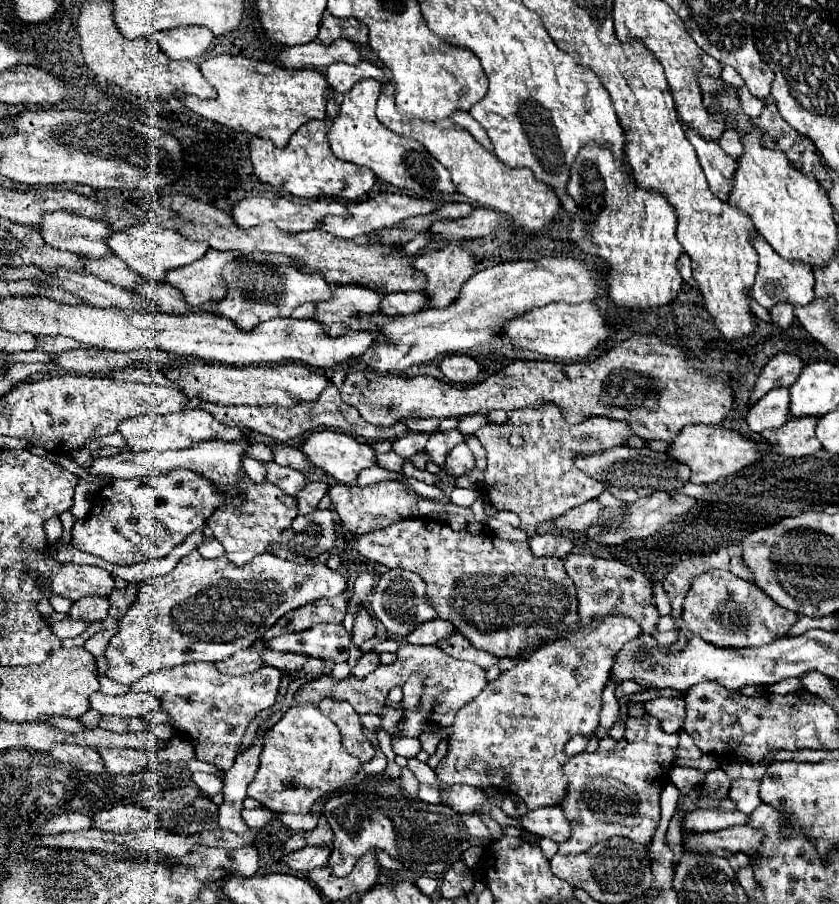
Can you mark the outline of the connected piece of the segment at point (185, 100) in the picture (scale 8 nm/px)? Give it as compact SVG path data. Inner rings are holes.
M219 55L219 57L209 57L201 63L201 73L205 75L207 83L215 87L217 97L215 99L199 99L199 97L179 97L179 101L189 107L191 111L221 123L229 129L235 131L245 131L249 135L259 135L263 139L273 141L277 147L285 147L291 139L291 135L307 121L311 119L325 119L325 105L327 105L327 97L331 97L331 93L327 95L327 89L331 91L329 83L325 81L325 75L319 73L317 69L299 69L299 71L287 71L281 69L273 63L263 63L263 61L253 61L253 59L245 59L245 57L229 57L229 55Z

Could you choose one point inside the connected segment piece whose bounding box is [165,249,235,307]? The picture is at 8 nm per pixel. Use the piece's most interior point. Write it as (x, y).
(200, 282)

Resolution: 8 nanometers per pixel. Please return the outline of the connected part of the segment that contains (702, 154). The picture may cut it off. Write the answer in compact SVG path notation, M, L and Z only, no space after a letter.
M685 129L685 133L687 133L689 143L697 151L699 163L705 171L711 191L723 201L727 201L733 187L733 173L737 171L737 159L729 157L715 141L705 141L697 133L691 133L689 129Z

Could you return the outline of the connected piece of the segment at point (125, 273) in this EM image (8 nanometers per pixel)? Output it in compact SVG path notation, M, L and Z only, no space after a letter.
M109 253L109 257L101 257L101 259L93 259L93 257L81 257L81 259L85 261L85 271L91 271L99 279L119 285L123 289L133 289L133 281L137 281L133 277L133 271L113 253Z

